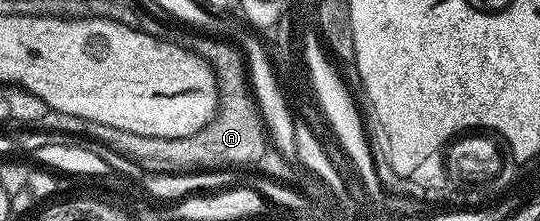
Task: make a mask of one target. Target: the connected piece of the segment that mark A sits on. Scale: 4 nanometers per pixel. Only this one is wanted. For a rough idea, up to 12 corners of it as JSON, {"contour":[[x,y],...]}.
{"contour":[[197,35],[215,57],[219,107],[179,139],[167,165],[180,171],[255,165],[267,127],[247,62],[226,39]]}

